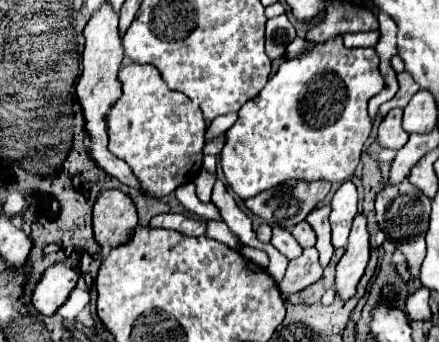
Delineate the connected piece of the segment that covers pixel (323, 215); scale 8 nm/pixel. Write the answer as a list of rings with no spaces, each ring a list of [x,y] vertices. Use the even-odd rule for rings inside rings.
[[[319,206],[319,208],[315,208],[307,216],[307,222],[317,232],[317,250],[319,250],[319,262],[321,262],[321,266],[327,266],[329,260],[331,260],[331,256],[333,256],[333,252],[335,252],[335,248],[331,244],[329,212],[331,212],[331,206]]]

